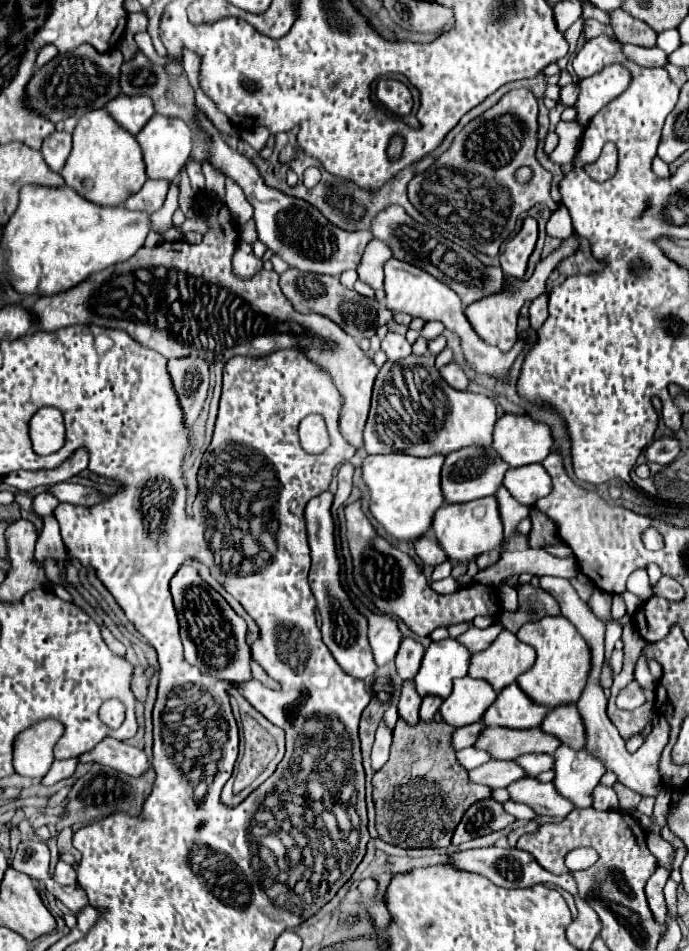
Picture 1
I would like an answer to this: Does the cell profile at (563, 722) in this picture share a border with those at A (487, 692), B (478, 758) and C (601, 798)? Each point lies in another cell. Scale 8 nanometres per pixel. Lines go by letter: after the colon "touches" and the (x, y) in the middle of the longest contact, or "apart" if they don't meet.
A: apart
B: apart
C: apart

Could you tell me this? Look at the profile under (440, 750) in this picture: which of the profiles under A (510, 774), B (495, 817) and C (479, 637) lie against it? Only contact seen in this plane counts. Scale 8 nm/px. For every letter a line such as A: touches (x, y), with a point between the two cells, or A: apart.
A: touches (477, 783)
B: touches (462, 816)
C: apart

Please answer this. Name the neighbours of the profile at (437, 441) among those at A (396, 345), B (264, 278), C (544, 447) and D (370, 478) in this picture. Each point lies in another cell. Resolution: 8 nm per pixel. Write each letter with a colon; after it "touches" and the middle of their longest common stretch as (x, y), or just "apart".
A: touches (399, 359)
B: touches (365, 421)
C: touches (493, 431)
D: touches (407, 454)

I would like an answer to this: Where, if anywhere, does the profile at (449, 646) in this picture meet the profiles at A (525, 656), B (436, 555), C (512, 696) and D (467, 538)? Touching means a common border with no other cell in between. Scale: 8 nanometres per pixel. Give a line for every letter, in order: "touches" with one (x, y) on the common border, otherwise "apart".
A: touches (468, 664)
B: apart
C: apart
D: apart

